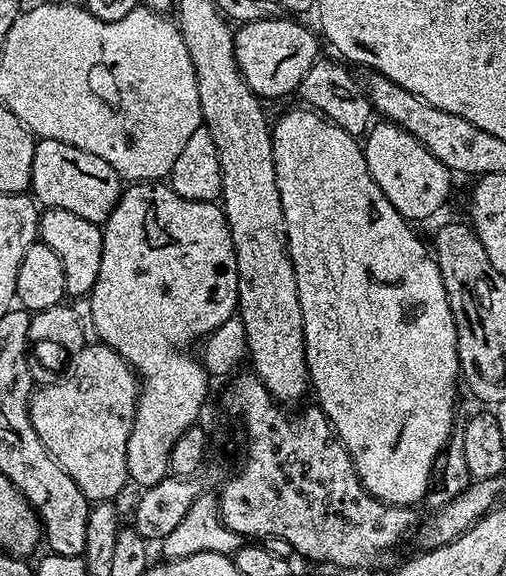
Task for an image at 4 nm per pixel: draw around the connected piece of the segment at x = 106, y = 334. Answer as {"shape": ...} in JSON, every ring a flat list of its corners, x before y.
{"shape":[[134,181,123,190,118,198,118,204,112,209,112,213,106,218,102,227,104,237,104,257,100,257,100,277,96,277,96,285,90,290,88,296,92,309,92,321,94,322,95,336,101,342,109,345,129,367,133,367,137,378,140,380,138,387,138,404,134,410,134,424,132,433,128,437,128,473,133,482,139,483,139,488,145,489,156,485,160,480,167,478,170,470,170,454,172,447,182,433,195,426,199,422,198,414,202,411,202,402,206,399,206,379,208,372,197,358,194,359,186,350,199,341,205,340,224,321,235,318,238,310,238,270,236,269,236,257,232,245,232,233,228,229,226,212,217,202,205,203,204,201,192,201,175,193,165,182,162,181]]}

